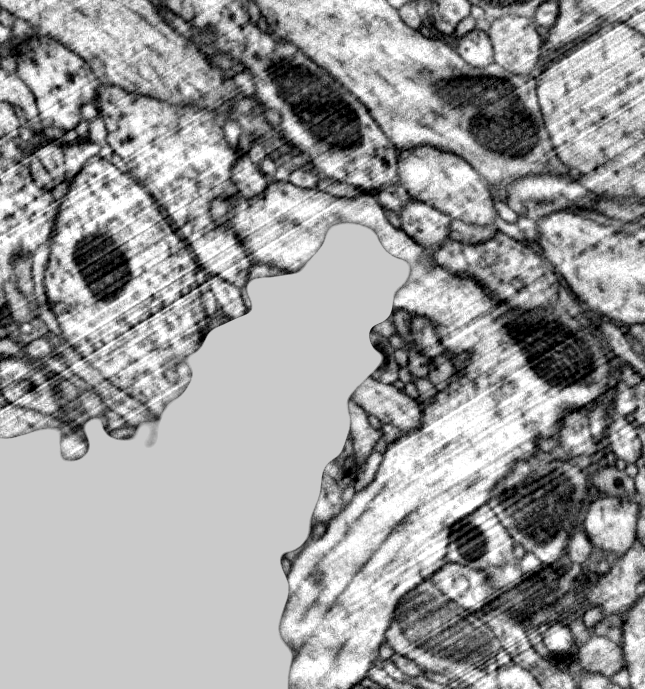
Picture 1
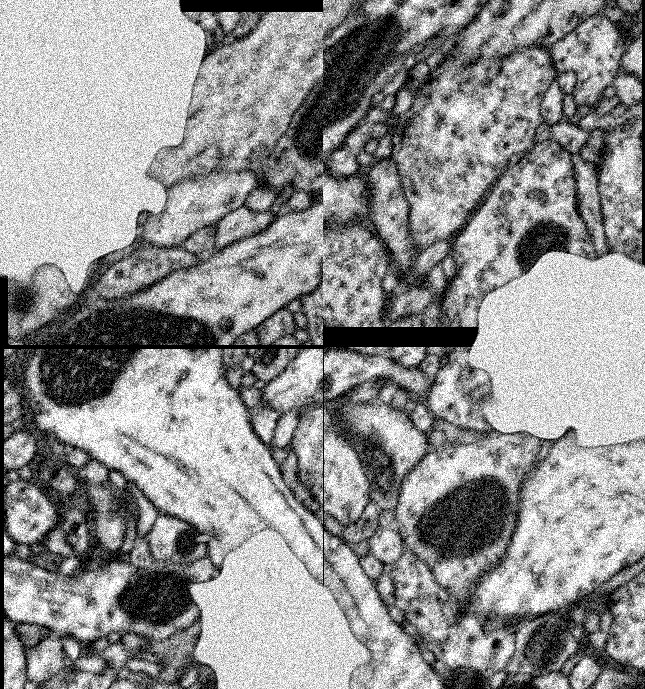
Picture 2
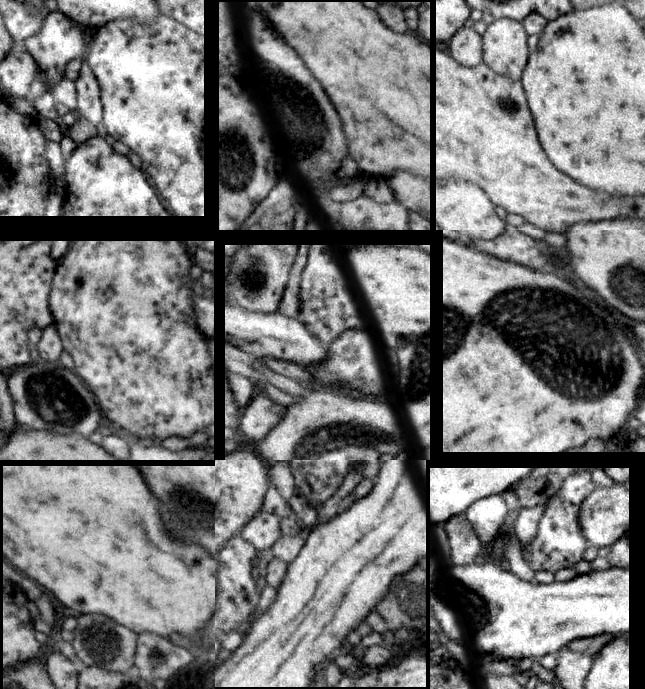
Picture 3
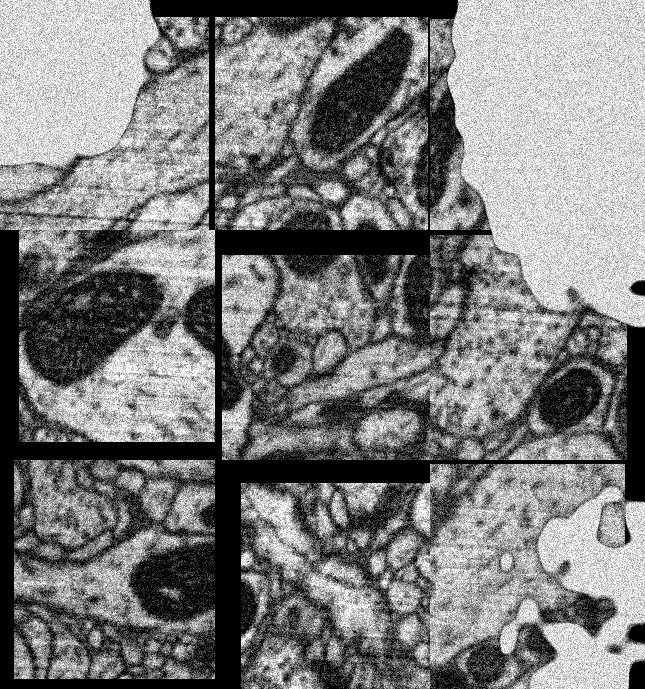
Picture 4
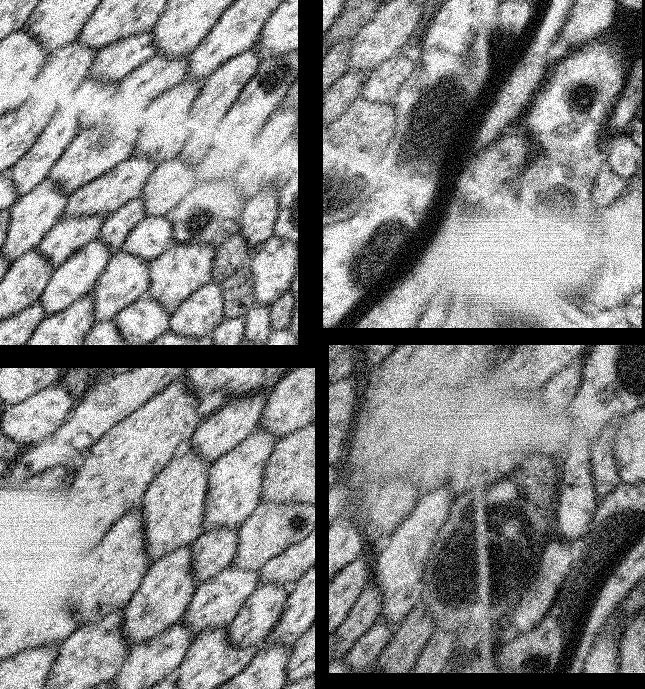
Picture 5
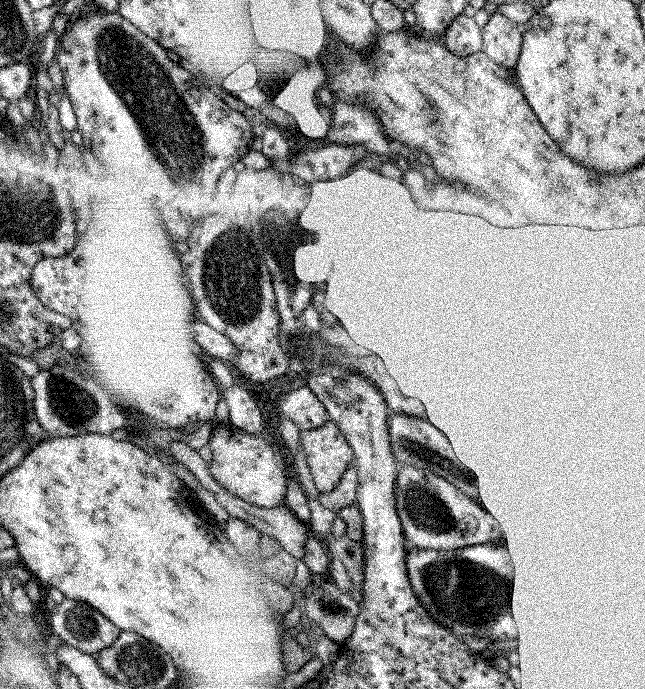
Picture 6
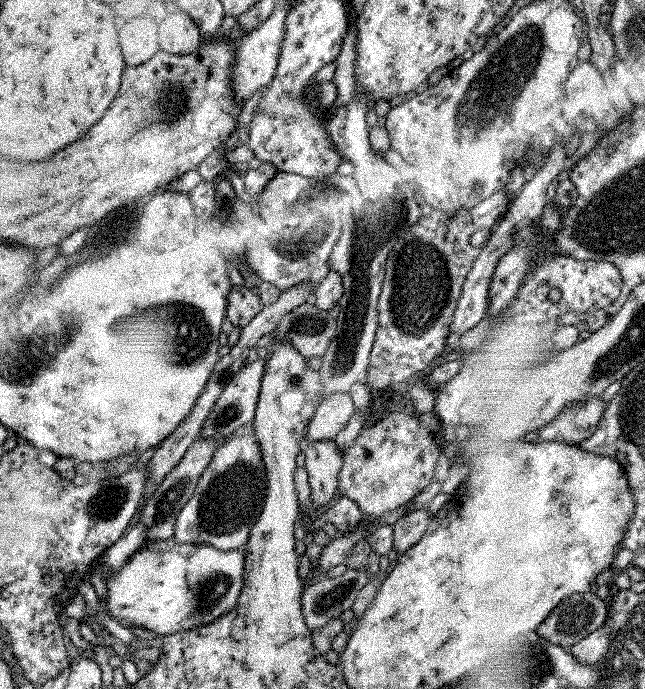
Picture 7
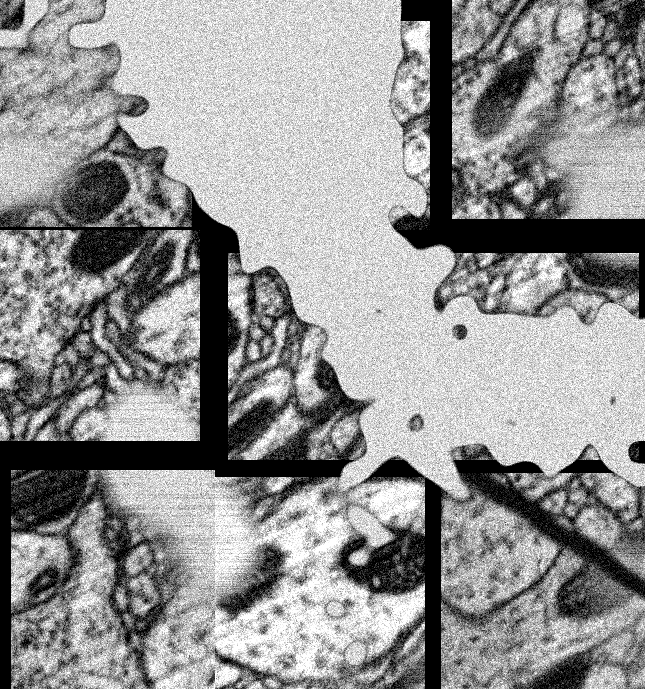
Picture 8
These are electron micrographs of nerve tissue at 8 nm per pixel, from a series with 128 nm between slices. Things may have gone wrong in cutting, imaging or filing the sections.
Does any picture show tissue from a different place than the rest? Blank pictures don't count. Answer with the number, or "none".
5

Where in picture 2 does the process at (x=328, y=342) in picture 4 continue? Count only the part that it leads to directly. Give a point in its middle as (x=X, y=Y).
(x=318, y=375)

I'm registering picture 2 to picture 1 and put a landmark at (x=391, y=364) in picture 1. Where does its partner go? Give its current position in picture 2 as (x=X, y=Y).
(x=256, y=368)

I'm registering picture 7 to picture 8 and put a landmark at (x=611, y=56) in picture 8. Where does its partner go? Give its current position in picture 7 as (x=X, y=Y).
(x=604, y=58)

